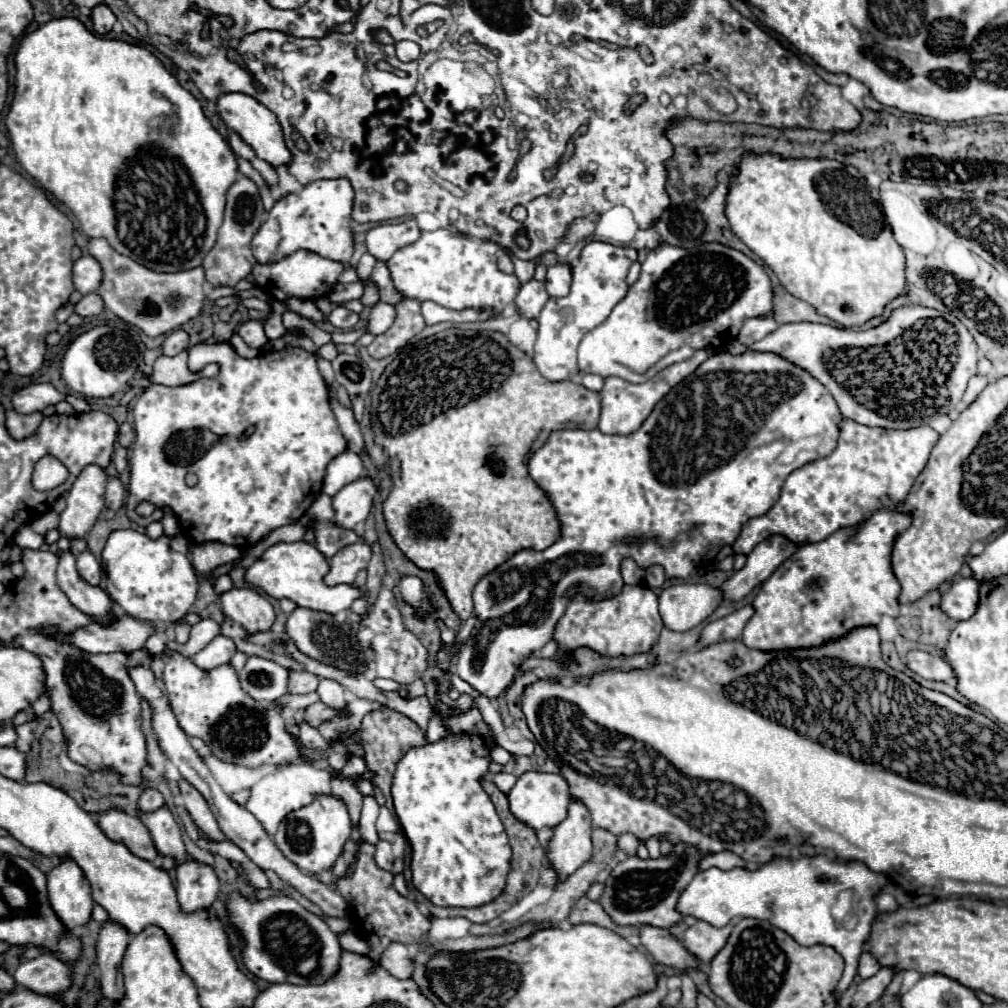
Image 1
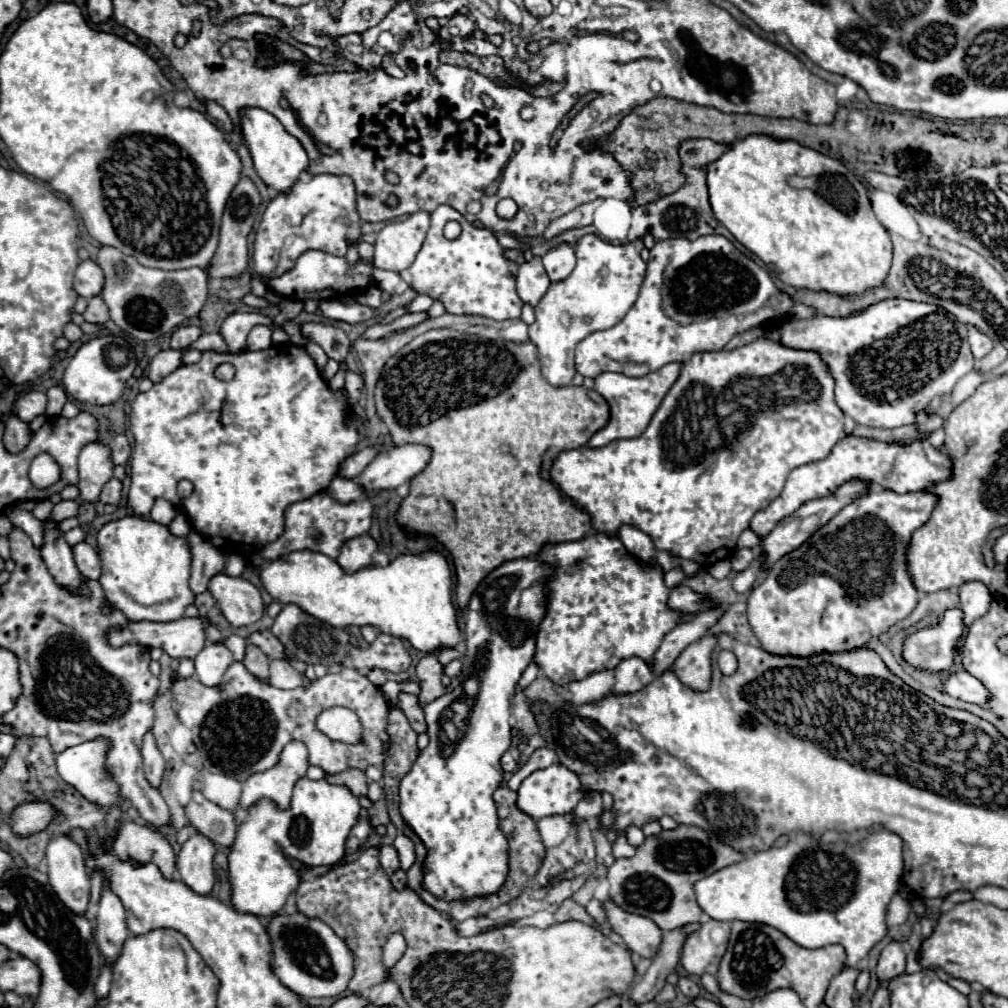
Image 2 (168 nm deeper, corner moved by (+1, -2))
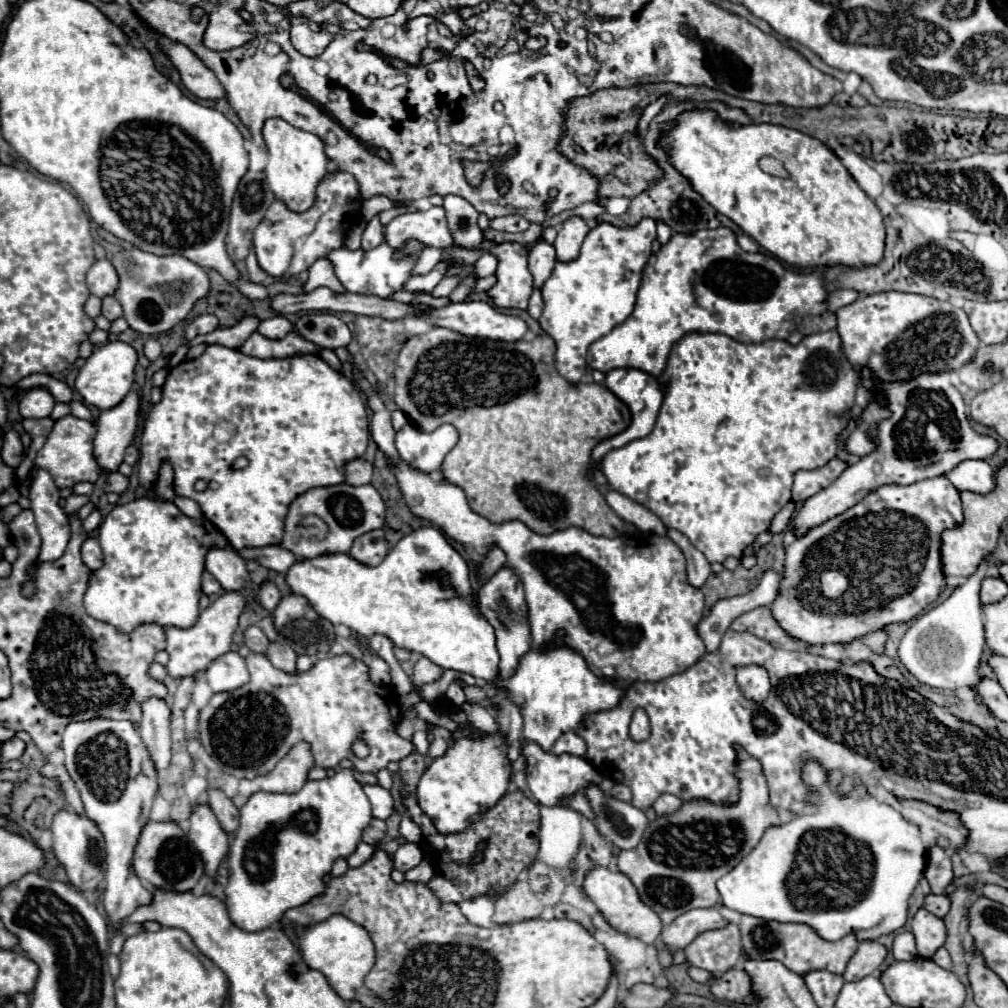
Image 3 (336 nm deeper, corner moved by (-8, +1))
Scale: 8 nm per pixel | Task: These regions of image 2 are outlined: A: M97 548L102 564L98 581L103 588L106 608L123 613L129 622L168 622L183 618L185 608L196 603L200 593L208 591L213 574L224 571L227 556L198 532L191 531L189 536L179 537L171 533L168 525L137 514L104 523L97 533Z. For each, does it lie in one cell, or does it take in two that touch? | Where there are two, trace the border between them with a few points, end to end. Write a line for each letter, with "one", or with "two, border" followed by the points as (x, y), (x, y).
A: two, border (186, 537), (191, 554), (188, 587), (196, 596)

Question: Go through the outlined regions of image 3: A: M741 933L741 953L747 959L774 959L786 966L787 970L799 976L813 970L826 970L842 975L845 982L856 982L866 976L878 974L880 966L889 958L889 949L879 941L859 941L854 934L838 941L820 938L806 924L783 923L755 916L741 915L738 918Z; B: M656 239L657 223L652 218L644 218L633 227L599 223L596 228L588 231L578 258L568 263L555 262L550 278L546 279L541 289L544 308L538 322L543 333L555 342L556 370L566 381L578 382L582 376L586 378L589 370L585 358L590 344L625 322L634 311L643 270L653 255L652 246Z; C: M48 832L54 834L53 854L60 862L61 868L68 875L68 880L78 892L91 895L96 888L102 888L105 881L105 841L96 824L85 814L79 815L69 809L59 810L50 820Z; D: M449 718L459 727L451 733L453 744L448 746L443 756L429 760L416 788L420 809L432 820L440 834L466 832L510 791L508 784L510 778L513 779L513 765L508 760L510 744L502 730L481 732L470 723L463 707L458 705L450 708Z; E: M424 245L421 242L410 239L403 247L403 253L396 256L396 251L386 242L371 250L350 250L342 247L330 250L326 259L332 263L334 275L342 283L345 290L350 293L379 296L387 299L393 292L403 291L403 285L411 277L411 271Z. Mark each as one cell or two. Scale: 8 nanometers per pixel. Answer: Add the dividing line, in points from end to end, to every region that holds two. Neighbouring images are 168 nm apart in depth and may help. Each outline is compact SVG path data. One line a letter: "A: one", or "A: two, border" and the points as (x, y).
A: two, border (859, 941), (849, 958), (842, 974)
B: one
C: one
D: one
E: one

